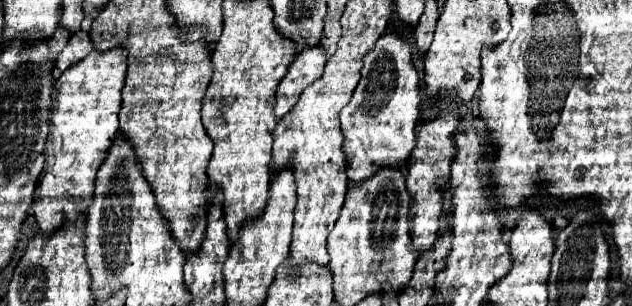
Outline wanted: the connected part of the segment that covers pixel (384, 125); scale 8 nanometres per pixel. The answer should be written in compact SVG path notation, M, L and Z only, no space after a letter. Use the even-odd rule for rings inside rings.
M399 31L385 33L375 47L363 57L363 69L361 69L361 81L349 101L349 105L341 111L341 129L345 133L345 153L349 161L349 181L363 181L369 177L369 173L375 173L381 165L403 165L413 147L415 141L415 123L419 119L419 107L421 107L421 85L419 75L413 65L413 53L411 45Z

